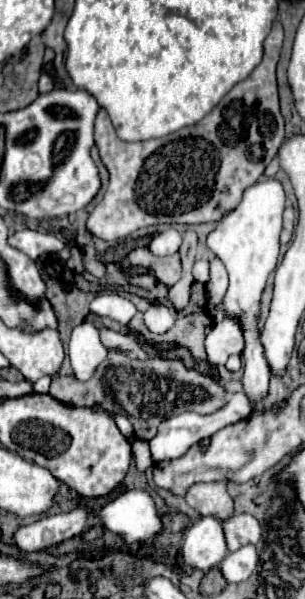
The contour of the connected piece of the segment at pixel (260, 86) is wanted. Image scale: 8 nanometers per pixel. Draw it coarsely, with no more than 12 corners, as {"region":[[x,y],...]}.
{"region":[[263,61],[199,123],[125,143],[105,109],[111,183],[87,231],[219,221],[285,141]]}

